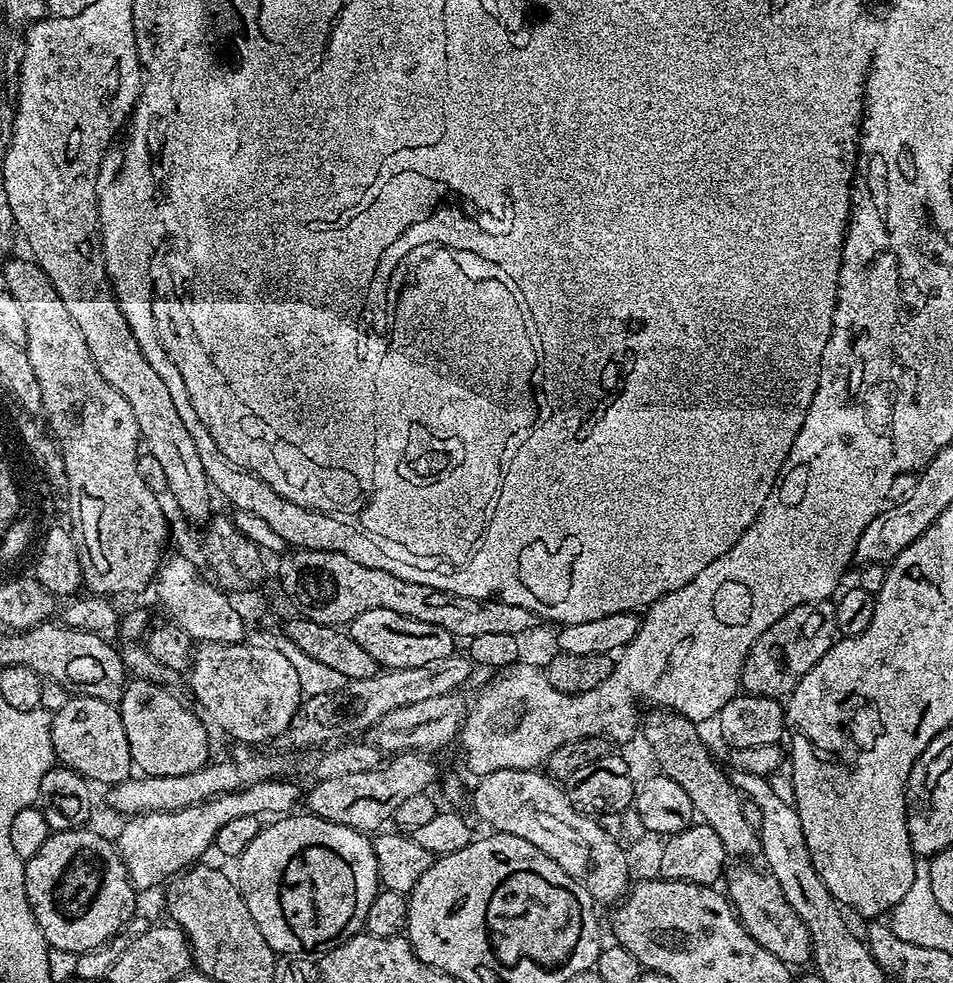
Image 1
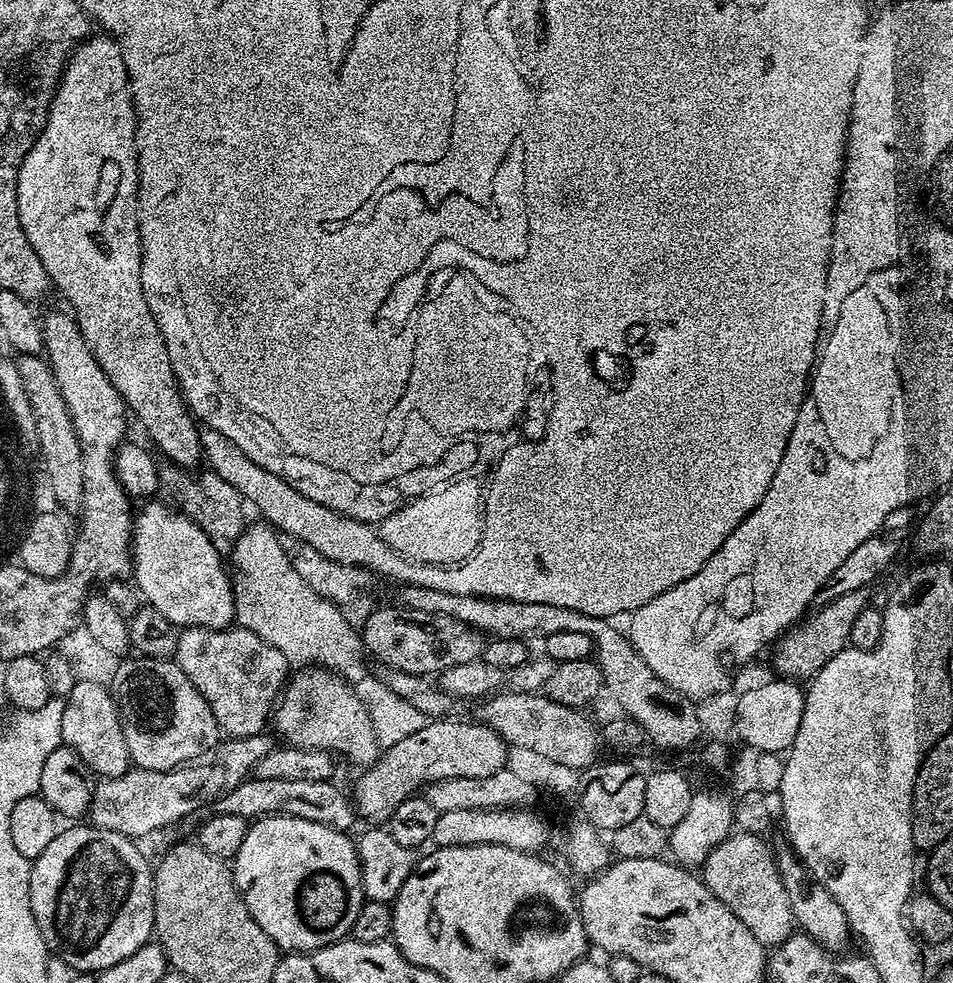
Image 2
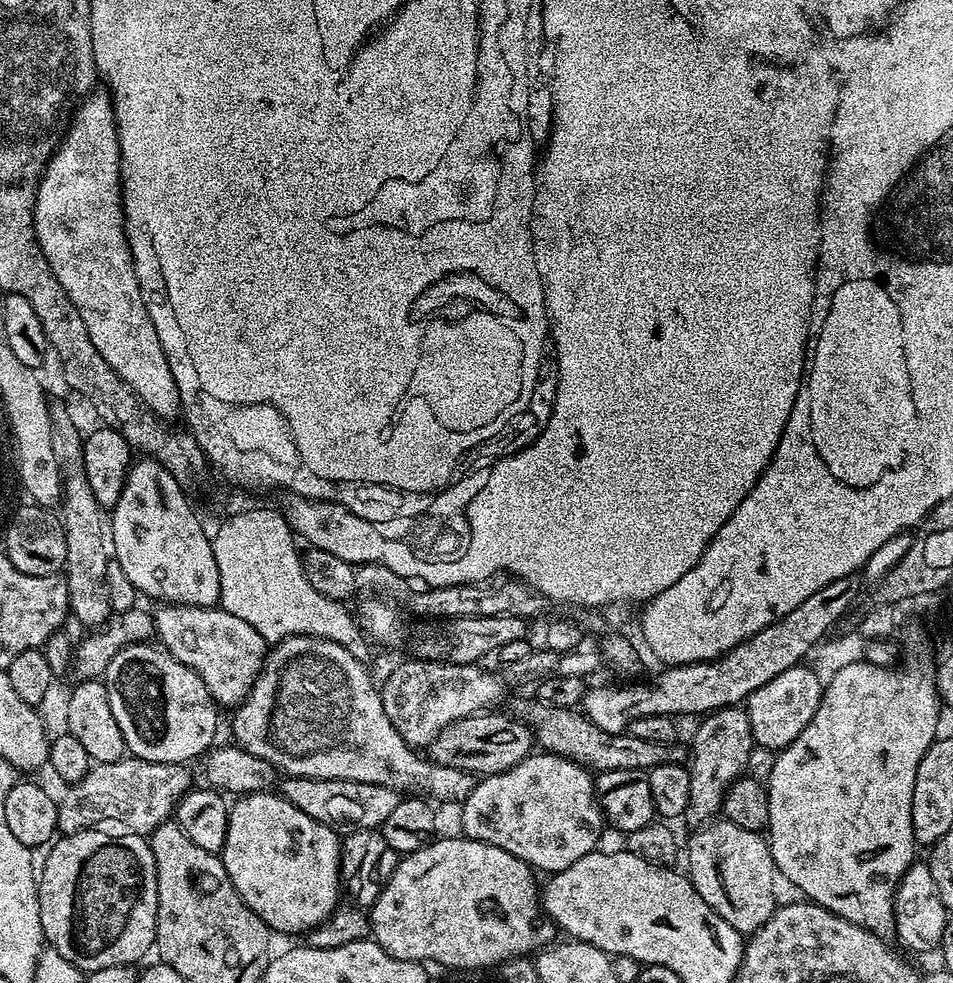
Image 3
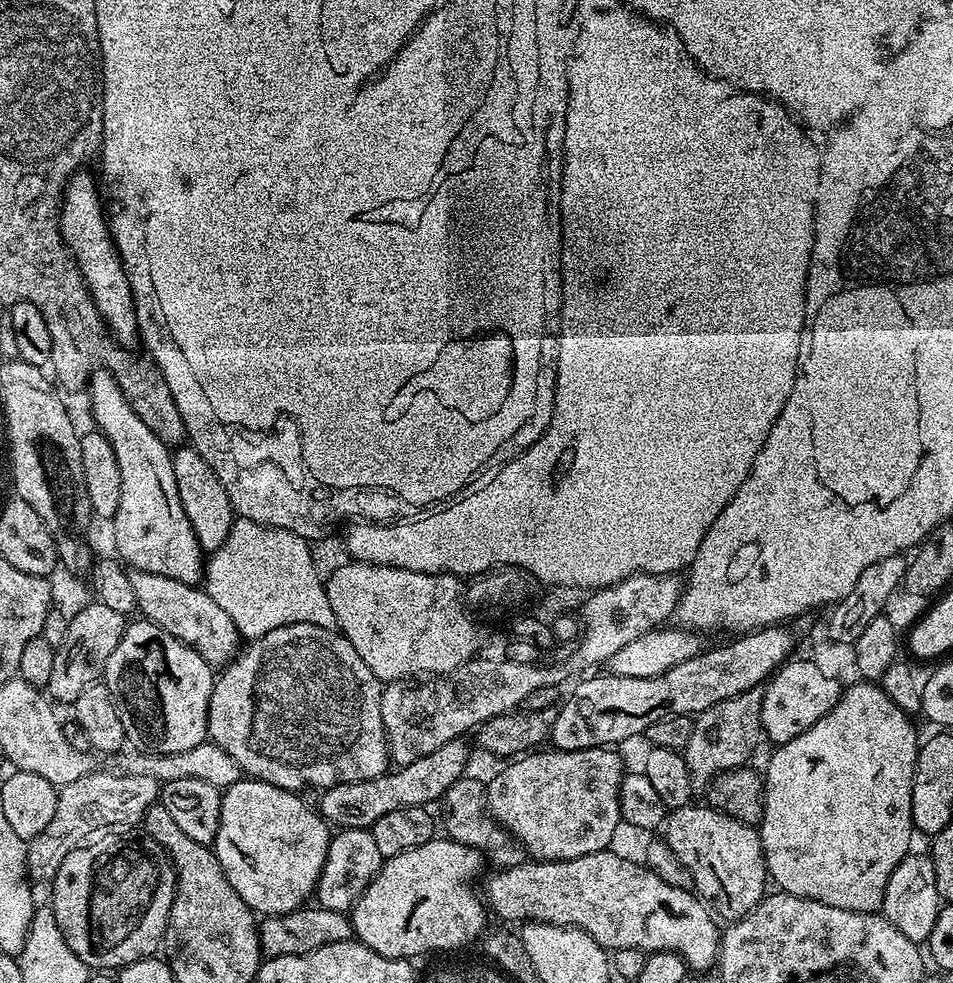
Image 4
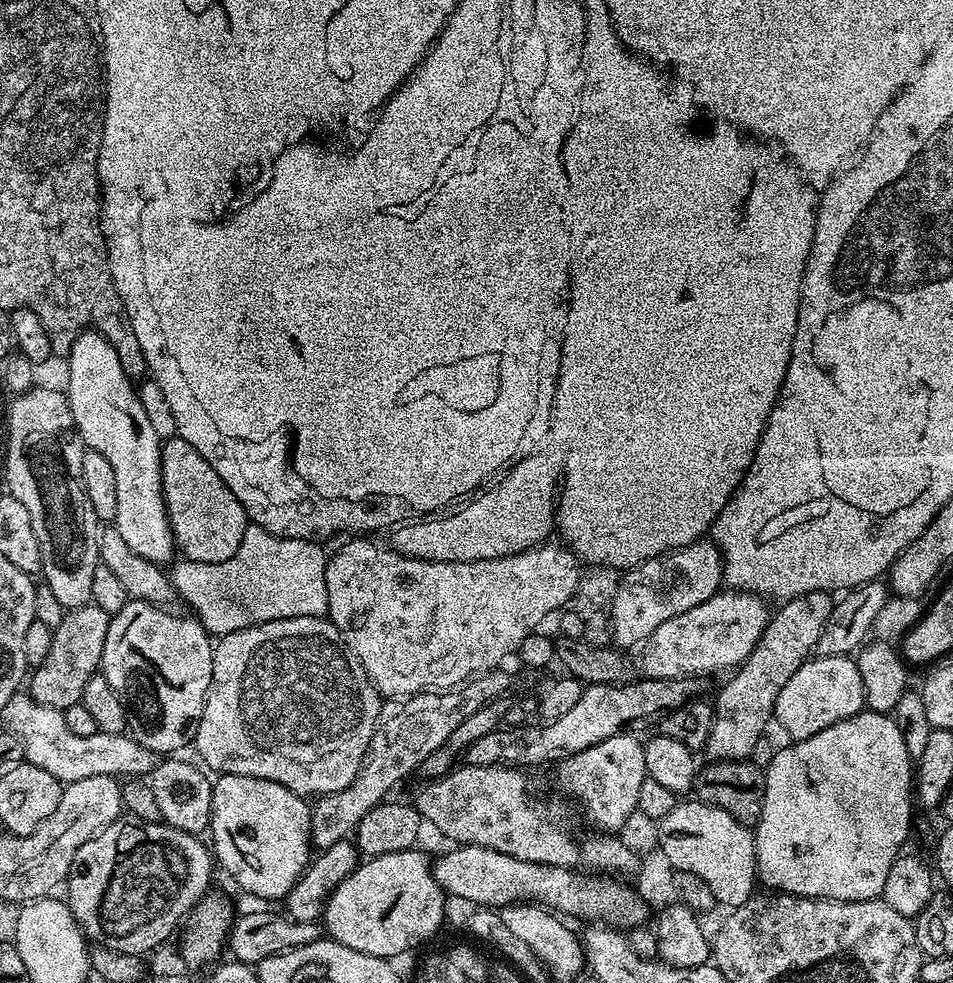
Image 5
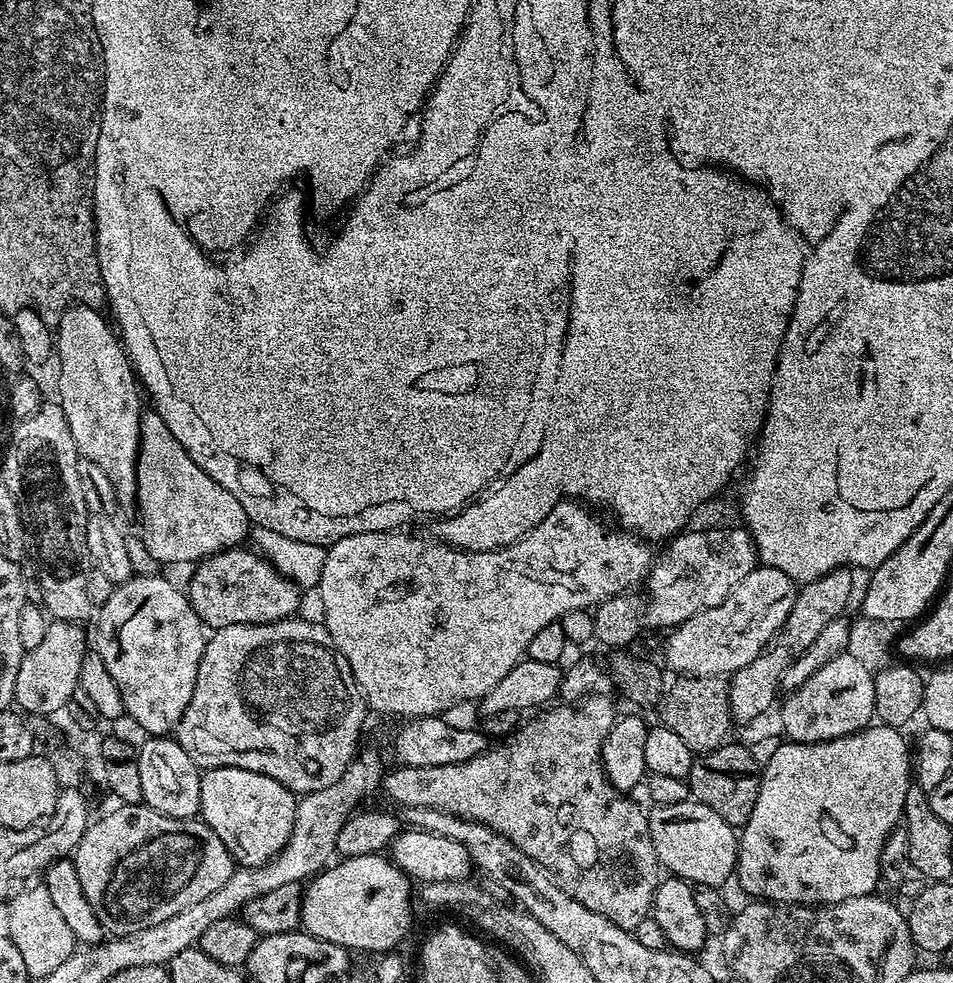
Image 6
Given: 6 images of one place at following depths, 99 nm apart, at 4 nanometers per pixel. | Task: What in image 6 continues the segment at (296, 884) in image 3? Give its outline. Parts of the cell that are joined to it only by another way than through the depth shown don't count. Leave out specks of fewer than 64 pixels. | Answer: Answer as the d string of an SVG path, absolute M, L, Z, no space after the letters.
M210 768L200 777L202 786L202 802L200 803L200 816L204 823L222 838L222 846L241 868L261 868L288 844L288 839L294 830L296 818L297 797L286 786L282 786L274 778L266 778L254 770L241 768Z

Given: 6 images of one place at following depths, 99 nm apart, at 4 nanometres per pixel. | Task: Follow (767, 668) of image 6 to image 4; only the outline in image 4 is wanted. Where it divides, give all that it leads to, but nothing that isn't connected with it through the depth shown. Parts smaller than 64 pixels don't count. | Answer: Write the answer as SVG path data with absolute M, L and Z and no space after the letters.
M751 688L734 698L726 698L726 702L710 706L710 710L695 717L693 732L688 744L683 748L684 761L690 770L693 789L707 789L708 784L718 774L731 768L745 767L751 761L754 746L758 746L762 738L760 719L763 697L764 693L760 688Z

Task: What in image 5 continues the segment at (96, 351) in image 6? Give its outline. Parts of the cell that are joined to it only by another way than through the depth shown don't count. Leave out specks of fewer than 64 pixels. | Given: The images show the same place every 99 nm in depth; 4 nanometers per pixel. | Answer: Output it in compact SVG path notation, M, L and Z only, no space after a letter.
M95 330L80 333L66 363L66 395L78 434L85 449L102 454L114 469L114 487L118 489L114 529L139 558L148 559L150 563L159 566L167 565L177 555L178 549L164 505L160 473L162 436L156 433L132 385L135 384L133 377L122 370L122 362L114 348Z

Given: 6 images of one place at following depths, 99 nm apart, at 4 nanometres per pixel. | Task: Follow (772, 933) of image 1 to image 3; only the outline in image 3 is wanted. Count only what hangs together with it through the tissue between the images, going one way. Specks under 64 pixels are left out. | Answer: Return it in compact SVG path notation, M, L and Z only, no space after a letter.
M726 819L697 827L688 840L688 868L686 875L694 890L734 930L751 934L762 927L778 907L776 863L768 849L768 841L761 833L742 830Z

